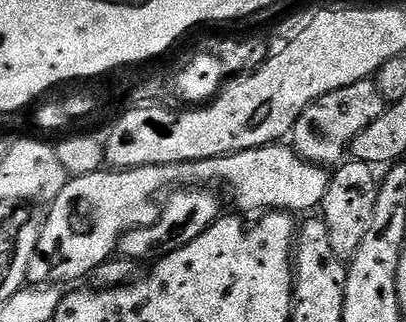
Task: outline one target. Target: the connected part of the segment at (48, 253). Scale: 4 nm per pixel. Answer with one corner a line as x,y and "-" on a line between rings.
272,144
269,146
258,146
252,150
242,150
236,154
223,154
220,158
206,158
205,160
197,160
196,162
178,162
177,164
165,164
164,166
134,166
128,170
104,168
93,172
89,176
71,178
65,184
65,188
61,190
61,194
50,203
49,209
51,209
51,211
48,212
47,218
45,214
45,221
42,223
39,231
37,248
34,250
33,260
30,261
30,266
27,269
27,282
32,285
64,284
63,282
75,282
78,278
85,277
86,274
94,275
99,267
116,253
119,241
122,240
130,230
135,230
138,226
148,226
159,219
159,211
161,209
159,201
168,193
169,188
197,185
211,188
216,185
214,182
220,182
221,185
228,186
228,188
231,189
232,196
235,197
236,204
243,210
259,210
255,212
296,212
295,210
311,210
307,212
315,212
322,207
323,201
325,200
325,192
329,192
331,174
328,173
324,167
320,166
318,162
310,162
301,157
299,153
295,151
294,145

